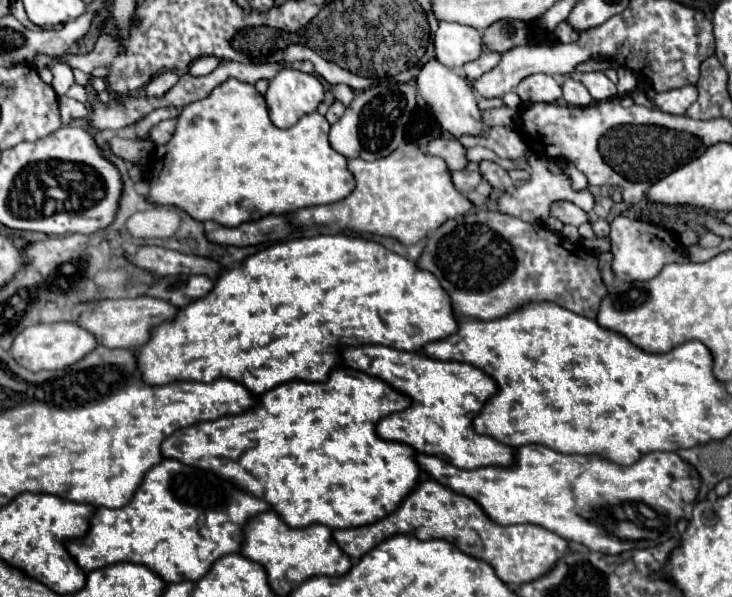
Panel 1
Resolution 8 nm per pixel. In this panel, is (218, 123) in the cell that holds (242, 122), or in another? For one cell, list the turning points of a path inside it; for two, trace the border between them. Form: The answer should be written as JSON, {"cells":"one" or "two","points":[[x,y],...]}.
{"cells":"one","points":[[230,121]]}

